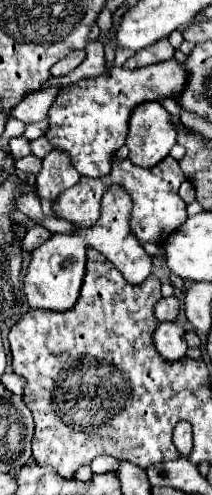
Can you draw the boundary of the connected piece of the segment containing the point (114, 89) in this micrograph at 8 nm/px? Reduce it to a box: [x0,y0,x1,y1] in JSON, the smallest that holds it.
[46,58,188,176]

